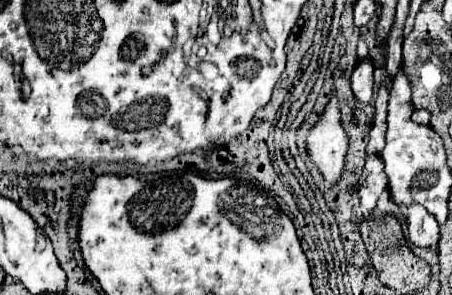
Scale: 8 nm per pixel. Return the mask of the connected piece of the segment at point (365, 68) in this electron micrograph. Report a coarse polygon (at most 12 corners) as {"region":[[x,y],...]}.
{"region":[[363,59],[351,75],[351,87],[361,103],[373,97],[373,61]]}

